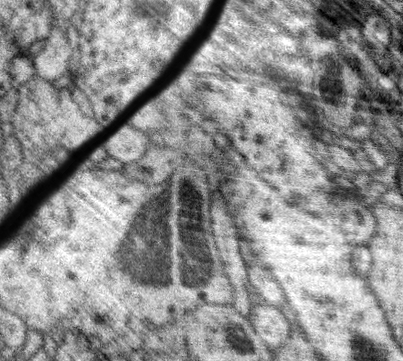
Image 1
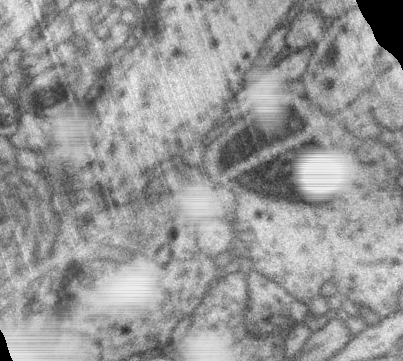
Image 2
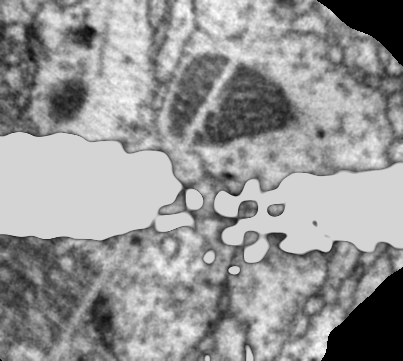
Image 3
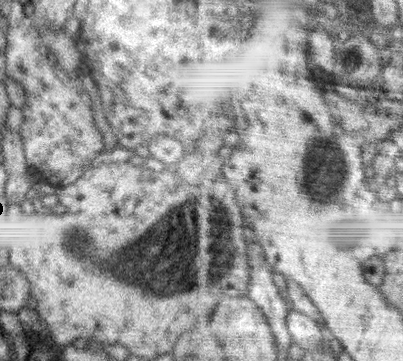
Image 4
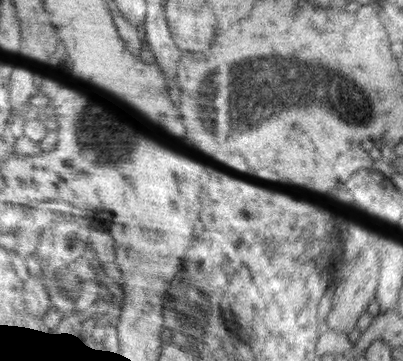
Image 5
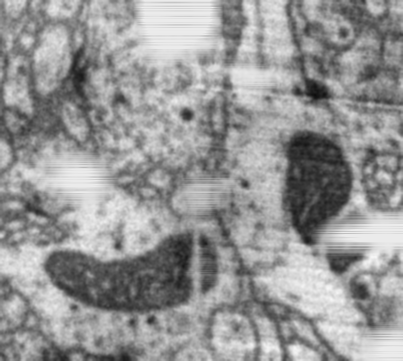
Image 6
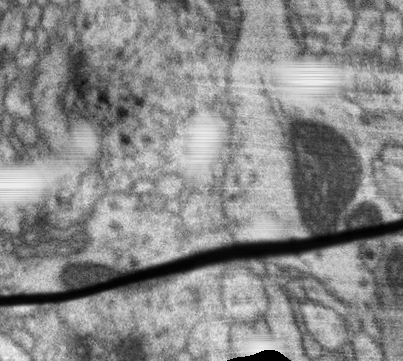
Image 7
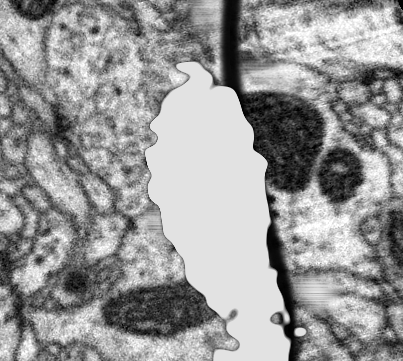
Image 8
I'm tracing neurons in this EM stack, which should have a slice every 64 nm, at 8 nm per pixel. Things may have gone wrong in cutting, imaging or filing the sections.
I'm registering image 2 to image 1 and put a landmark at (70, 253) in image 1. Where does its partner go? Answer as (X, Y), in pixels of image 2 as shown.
(334, 239)

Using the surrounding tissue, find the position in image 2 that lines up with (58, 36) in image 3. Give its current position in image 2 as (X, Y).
(178, 18)

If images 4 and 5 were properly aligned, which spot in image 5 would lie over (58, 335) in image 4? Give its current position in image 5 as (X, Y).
(376, 14)

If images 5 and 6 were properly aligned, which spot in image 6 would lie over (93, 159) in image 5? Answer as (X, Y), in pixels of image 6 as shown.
(328, 147)

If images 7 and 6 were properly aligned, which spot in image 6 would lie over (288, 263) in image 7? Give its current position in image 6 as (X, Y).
(279, 303)

